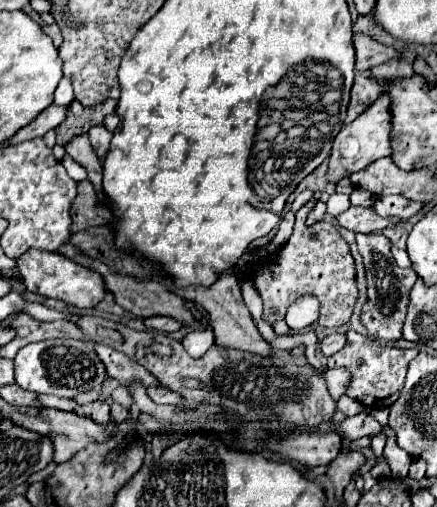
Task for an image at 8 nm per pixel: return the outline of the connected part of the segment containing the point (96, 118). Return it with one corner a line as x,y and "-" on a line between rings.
73,100
65,122
55,128
57,144
65,146
65,142
69,142
69,138
75,138
77,134
85,134
89,130
89,126
103,124
103,118
107,114
115,112
115,108
117,108
117,100
105,100
93,108
87,108
83,104
79,104
77,100

